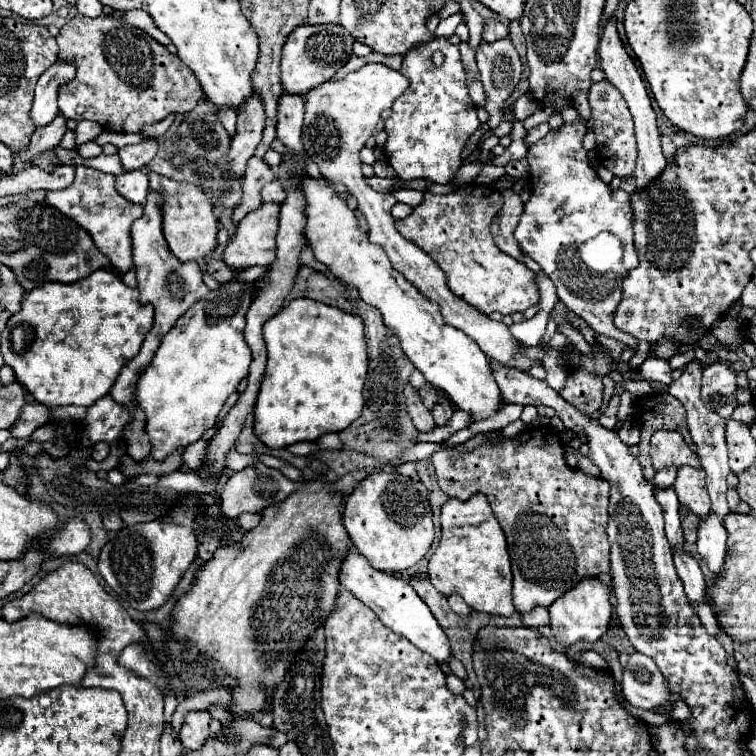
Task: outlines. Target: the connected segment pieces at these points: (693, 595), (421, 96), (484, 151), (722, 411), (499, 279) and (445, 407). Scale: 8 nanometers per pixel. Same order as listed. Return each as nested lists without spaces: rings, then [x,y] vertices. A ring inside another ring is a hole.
[[[671,547],[671,553],[673,553],[673,561],[675,561],[675,569],[683,581],[683,587],[685,587],[685,593],[689,597],[689,603],[695,603],[695,601],[705,601],[705,577],[703,577],[703,571],[699,567],[699,563],[685,551],[685,549],[677,549],[677,547]]]
[[[433,39],[431,43],[411,49],[409,55],[405,55],[405,61],[399,69],[407,79],[409,79],[409,87],[405,89],[405,93],[393,103],[393,115],[385,121],[385,133],[387,133],[387,141],[383,145],[387,163],[393,167],[393,171],[397,173],[399,179],[409,181],[409,179],[429,179],[431,183],[449,183],[457,169],[461,167],[461,151],[465,147],[465,143],[469,141],[469,137],[477,131],[477,127],[481,125],[477,119],[477,107],[475,103],[469,99],[469,91],[467,91],[467,77],[461,65],[461,57],[459,57],[459,49],[455,45],[451,45],[447,39]],[[441,51],[443,53],[443,65],[435,67],[433,65],[433,53]]]
[[[491,135],[489,138],[481,143],[481,154],[478,161],[482,163],[488,163],[490,151],[499,144],[499,138],[495,135]]]
[[[711,363],[703,369],[701,401],[709,411],[719,413],[725,419],[731,419],[731,413],[737,405],[735,389],[737,389],[737,381],[729,365]]]
[[[471,185],[449,195],[425,193],[425,203],[415,207],[407,219],[397,221],[395,227],[443,269],[449,289],[459,299],[485,313],[523,313],[539,301],[535,273],[495,245],[491,223],[499,209],[501,193],[495,187]]]
[[[441,393],[441,401],[439,401],[439,405],[435,405],[435,409],[433,409],[435,427],[443,427],[443,425],[447,425],[447,421],[451,419],[451,415],[453,415],[451,403],[449,403],[447,395],[445,395],[445,393]]]

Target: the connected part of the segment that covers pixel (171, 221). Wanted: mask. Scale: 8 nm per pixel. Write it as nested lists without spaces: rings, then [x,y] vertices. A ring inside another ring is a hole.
[[[149,171],[149,189],[161,195],[161,215],[163,215],[163,235],[169,243],[171,253],[181,261],[201,261],[217,245],[217,219],[213,215],[213,205],[205,193],[191,183],[179,183],[165,179]]]

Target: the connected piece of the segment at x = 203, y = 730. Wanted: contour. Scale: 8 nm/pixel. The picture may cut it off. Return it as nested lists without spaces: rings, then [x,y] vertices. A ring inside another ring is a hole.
[[[189,711],[185,715],[185,721],[179,731],[179,739],[185,749],[197,749],[203,747],[205,737],[209,735],[209,711]]]

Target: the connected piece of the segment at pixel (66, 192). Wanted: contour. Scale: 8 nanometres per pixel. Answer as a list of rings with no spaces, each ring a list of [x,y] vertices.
[[[77,167],[73,185],[47,193],[47,203],[79,223],[79,227],[83,227],[93,237],[95,247],[99,247],[99,251],[109,257],[115,273],[123,275],[131,269],[131,225],[143,215],[143,207],[129,203],[125,197],[117,195],[113,183],[113,175],[95,171],[91,167]]]

